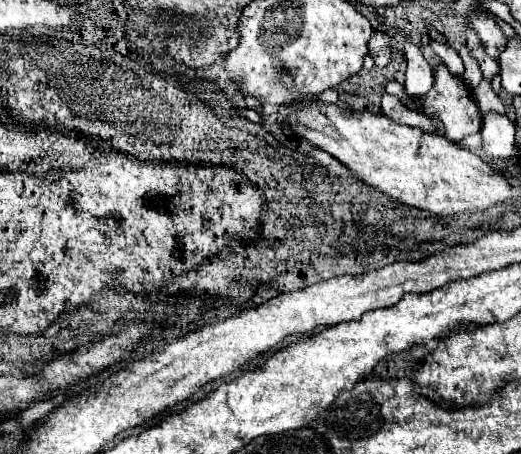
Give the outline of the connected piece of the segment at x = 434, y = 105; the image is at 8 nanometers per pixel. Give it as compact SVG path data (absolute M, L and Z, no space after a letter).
M440 65L436 75L434 75L434 87L430 89L430 93L424 97L424 99L410 99L406 101L406 107L410 109L418 109L430 117L436 117L436 119L442 119L444 123L444 129L446 129L446 139L450 141L460 141L472 133L478 133L480 131L480 125L482 125L482 117L480 117L480 111L476 107L476 101L474 101L474 95L472 91L458 79L454 77L446 65Z

